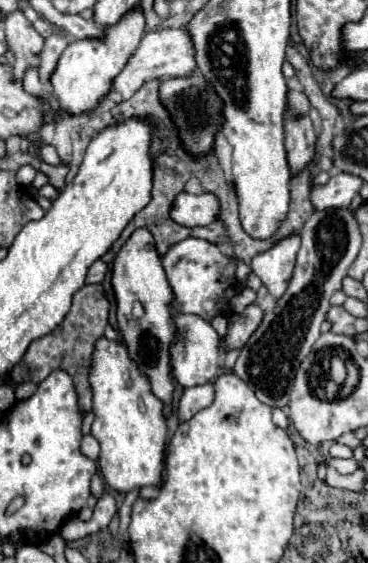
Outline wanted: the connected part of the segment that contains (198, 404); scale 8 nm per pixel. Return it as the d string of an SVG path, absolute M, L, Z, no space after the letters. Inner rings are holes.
M203 384L203 386L193 386L187 388L179 400L179 422L187 422L191 416L195 416L199 410L207 408L213 402L213 386Z

